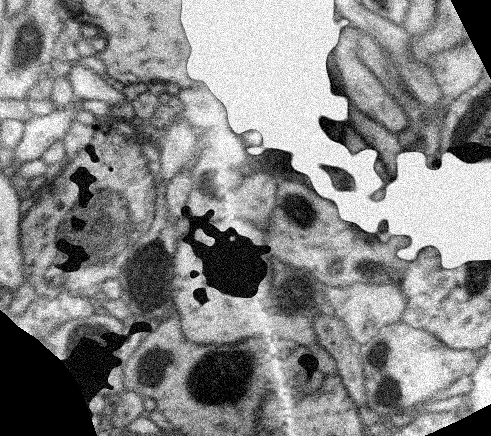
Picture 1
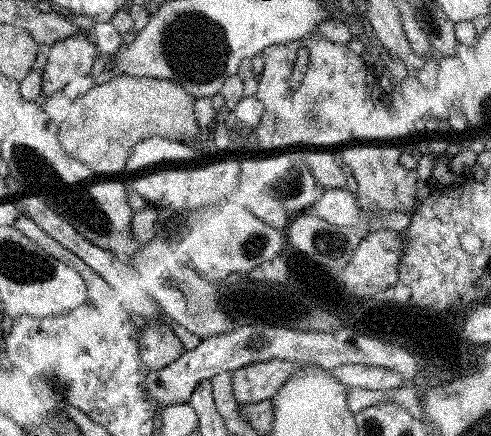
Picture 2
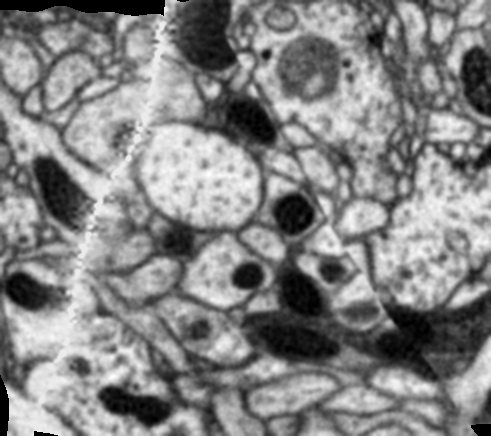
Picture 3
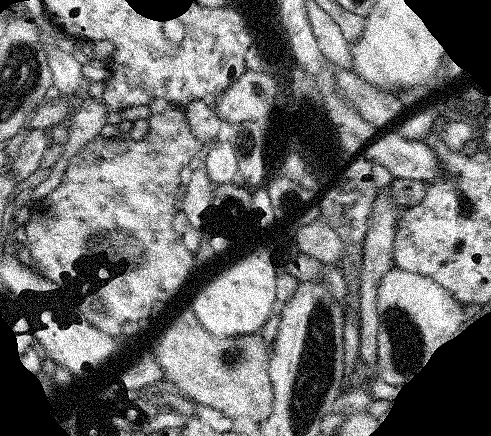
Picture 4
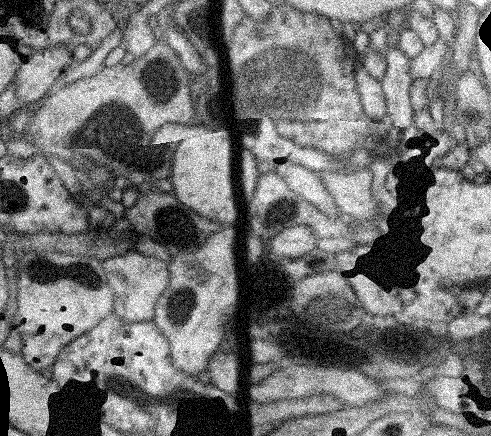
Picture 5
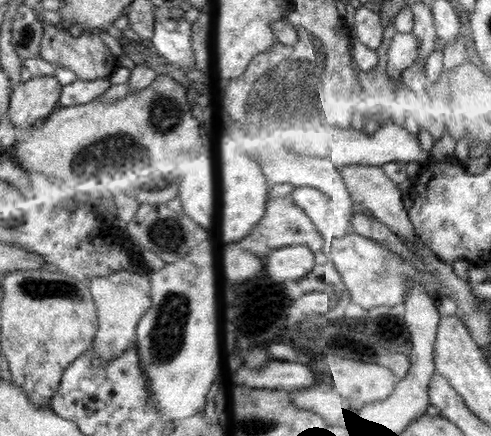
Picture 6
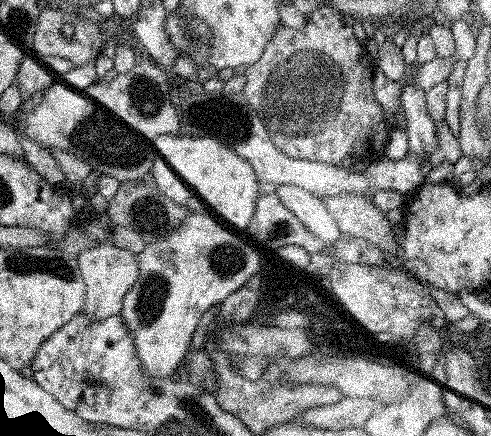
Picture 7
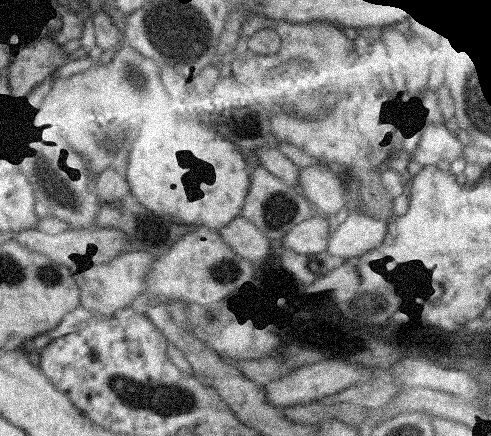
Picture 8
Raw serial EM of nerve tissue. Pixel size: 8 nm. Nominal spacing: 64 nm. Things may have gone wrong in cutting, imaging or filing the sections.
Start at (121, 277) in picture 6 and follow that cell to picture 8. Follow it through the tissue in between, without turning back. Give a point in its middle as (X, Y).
(105, 288)

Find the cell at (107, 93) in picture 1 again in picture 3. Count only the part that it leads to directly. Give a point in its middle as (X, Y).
(442, 126)

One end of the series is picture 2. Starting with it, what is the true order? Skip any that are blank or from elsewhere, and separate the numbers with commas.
2, 4, 3, 8, 1, 5, 7, 6

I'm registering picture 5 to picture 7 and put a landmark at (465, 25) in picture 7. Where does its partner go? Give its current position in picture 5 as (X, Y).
(448, 19)

